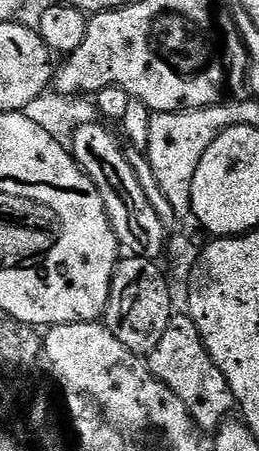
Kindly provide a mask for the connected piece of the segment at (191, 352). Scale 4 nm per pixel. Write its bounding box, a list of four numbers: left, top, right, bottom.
[146,316,237,430]

